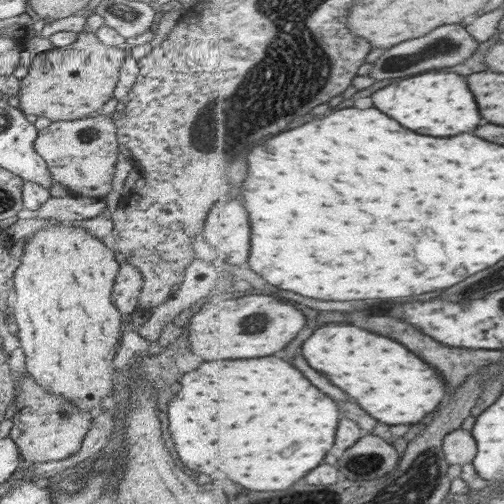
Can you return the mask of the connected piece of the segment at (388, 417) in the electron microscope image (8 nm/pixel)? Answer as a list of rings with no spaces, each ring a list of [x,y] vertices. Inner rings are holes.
[[[323,326],[315,330],[303,344],[303,356],[315,370],[351,394],[371,416],[385,424],[417,424],[435,412],[447,396],[445,378],[431,364],[403,344],[357,326]]]

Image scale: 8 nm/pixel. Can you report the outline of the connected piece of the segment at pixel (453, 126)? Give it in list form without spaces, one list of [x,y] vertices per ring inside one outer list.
[[[425,72],[419,76],[405,78],[397,84],[385,86],[373,94],[375,106],[385,114],[391,114],[403,126],[429,134],[429,136],[457,136],[471,132],[481,124],[481,114],[467,80],[455,72]]]

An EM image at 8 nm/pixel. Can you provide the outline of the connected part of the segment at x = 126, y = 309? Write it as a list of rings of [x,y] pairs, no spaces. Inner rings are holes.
[[[127,262],[118,267],[111,288],[111,301],[122,316],[136,311],[136,301],[140,294],[143,279],[139,271]]]

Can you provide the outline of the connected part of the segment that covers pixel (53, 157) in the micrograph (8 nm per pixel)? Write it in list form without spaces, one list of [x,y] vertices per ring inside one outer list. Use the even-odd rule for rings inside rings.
[[[97,115],[95,117],[83,117],[72,121],[51,121],[50,124],[38,130],[33,143],[35,152],[43,159],[49,175],[51,184],[61,182],[71,192],[83,194],[83,196],[104,196],[111,190],[111,180],[115,174],[115,163],[120,146],[117,142],[115,123],[111,116]]]

